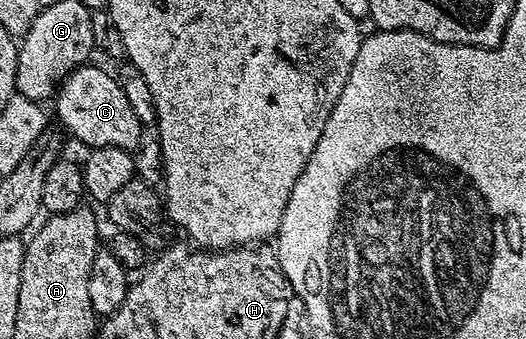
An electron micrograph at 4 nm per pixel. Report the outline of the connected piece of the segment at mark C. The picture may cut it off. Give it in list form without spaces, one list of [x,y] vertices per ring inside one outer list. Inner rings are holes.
[[[83,65],[62,80],[53,100],[58,110],[58,119],[67,127],[69,134],[84,141],[92,148],[115,147],[134,153],[144,138],[141,121],[128,105],[124,89],[120,89],[117,78],[102,67]]]

